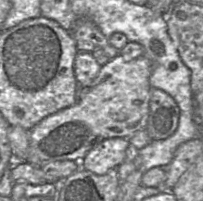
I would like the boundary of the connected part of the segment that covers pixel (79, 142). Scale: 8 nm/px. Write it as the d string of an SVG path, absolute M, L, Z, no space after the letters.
M120 53L113 58L111 61L106 63L101 67L100 72L96 76L96 78L91 82L89 86L81 86L77 91L77 101L70 107L64 108L50 116L47 116L42 121L37 123L31 130L29 130L29 151L26 162L35 165L35 166L42 166L46 163L53 162L53 161L64 161L64 160L71 160L76 162L81 162L82 167L82 160L85 155L98 143L101 141L108 139L108 138L127 138L129 139L134 133L137 131L143 130L146 128L148 122L148 115L149 115L149 102L150 102L150 92L151 92L151 85L149 82L150 75L152 72L152 62L145 56L141 56L135 59L126 60Z

